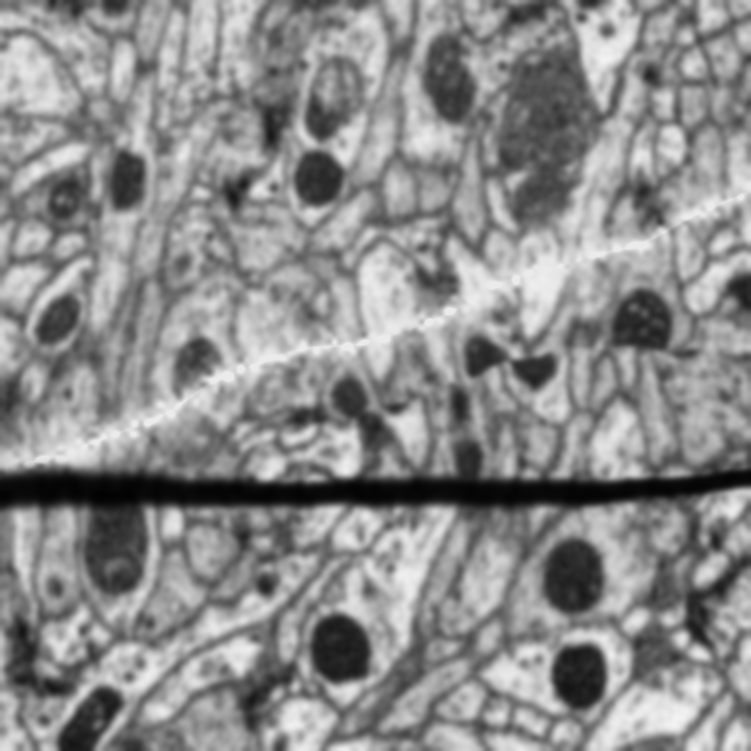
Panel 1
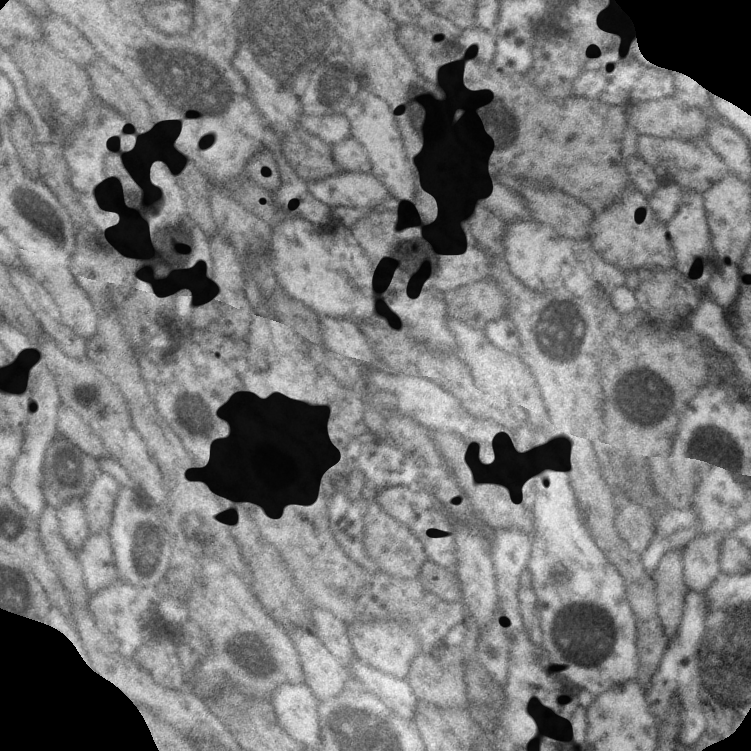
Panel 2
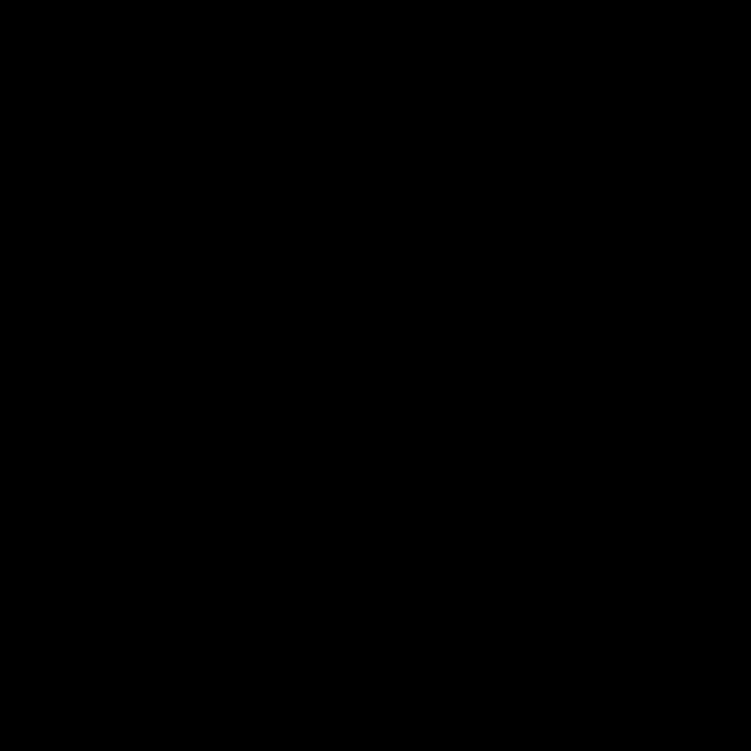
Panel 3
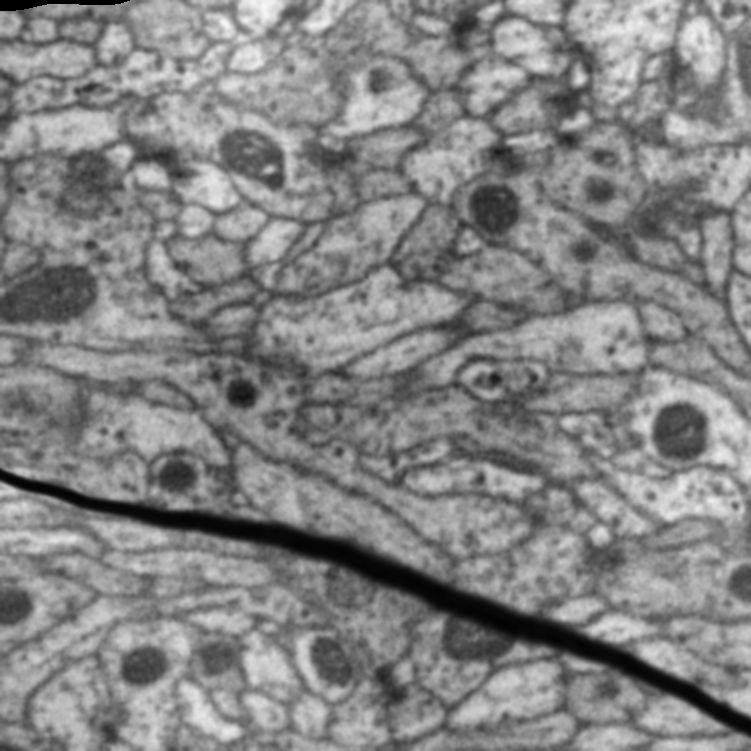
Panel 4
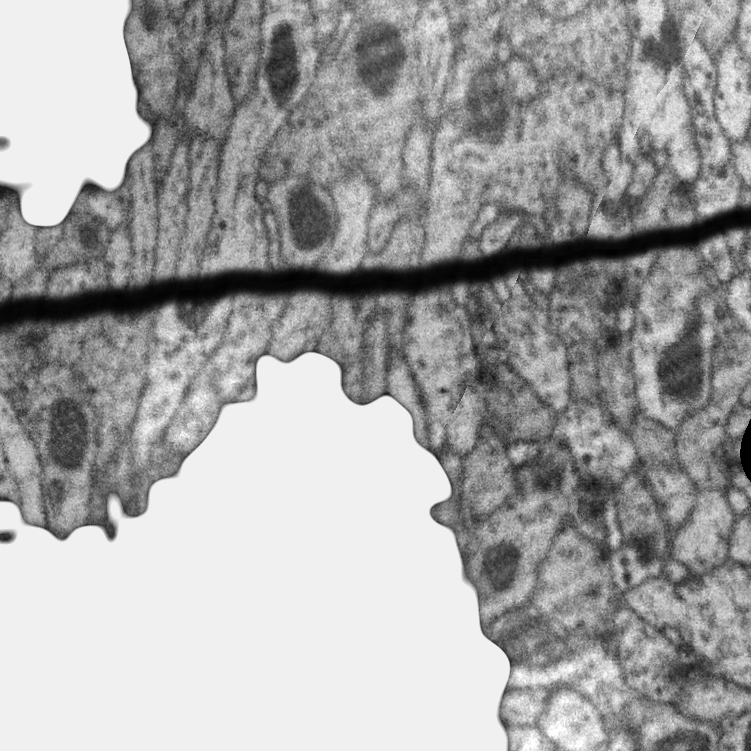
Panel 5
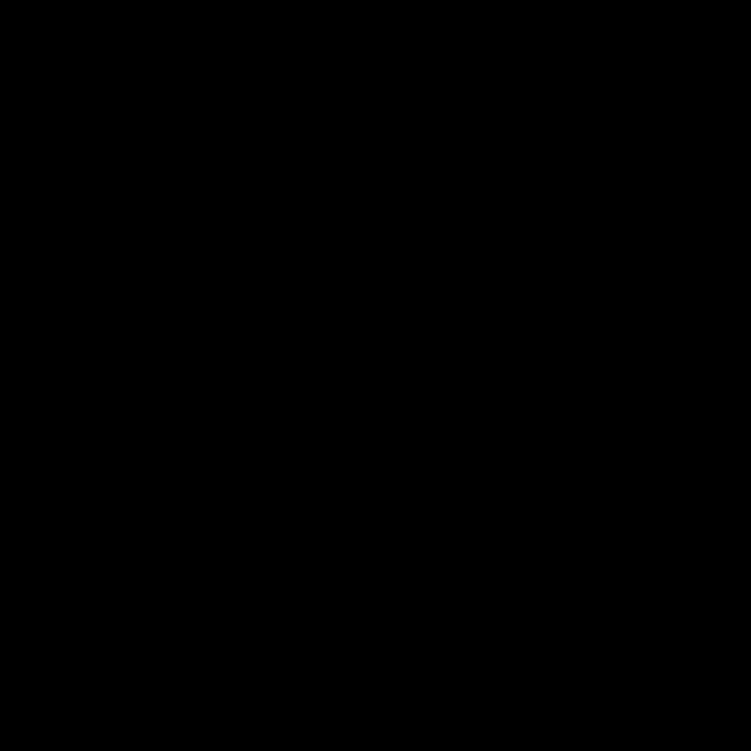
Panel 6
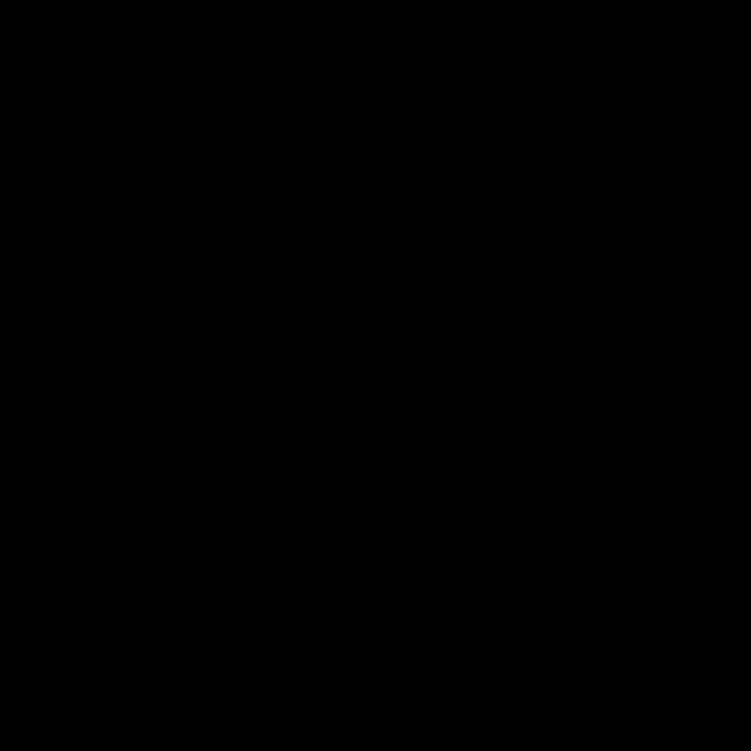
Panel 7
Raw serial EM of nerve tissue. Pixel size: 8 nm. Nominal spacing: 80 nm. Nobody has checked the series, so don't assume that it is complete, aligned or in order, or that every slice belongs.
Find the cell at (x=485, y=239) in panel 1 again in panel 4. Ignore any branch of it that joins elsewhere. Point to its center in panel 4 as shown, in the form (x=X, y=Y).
(x=244, y=222)

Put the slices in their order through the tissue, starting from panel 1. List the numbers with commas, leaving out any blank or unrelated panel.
1, 2, 4, 5

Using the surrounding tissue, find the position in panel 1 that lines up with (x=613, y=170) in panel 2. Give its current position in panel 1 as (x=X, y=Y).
(x=730, y=453)

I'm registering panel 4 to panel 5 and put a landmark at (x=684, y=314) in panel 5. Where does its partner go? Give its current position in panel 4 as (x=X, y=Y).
(x=328, y=78)

